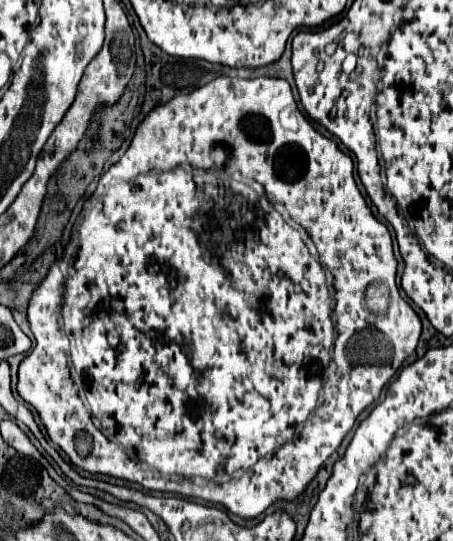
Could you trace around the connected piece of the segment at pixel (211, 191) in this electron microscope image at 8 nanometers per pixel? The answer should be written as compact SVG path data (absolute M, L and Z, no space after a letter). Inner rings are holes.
M221 76L221 78L217 78L217 80L213 80L213 82L209 82L209 84L205 84L205 86L201 86L201 88L197 88L197 90L193 90L193 92L191 92L191 94L187 94L187 96L175 96L175 98L173 98L173 100L169 100L169 102L167 102L167 104L161 104L161 106L157 106L157 108L155 108L155 110L153 110L153 112L151 112L151 114L149 114L149 116L147 116L147 118L145 118L145 120L143 120L143 122L141 122L141 126L139 126L139 128L137 128L137 132L135 132L135 136L133 136L133 140L131 140L131 146L129 146L129 148L127 148L127 152L125 152L125 154L123 154L123 156L121 156L121 160L119 160L119 162L117 162L117 164L113 164L113 166L111 166L111 168L109 168L109 170L107 170L107 172L105 172L105 174L103 174L103 178L101 178L101 180L99 180L99 186L97 186L97 189L96 189L96 190L95 190L95 192L94 192L94 193L93 193L93 195L91 195L91 196L90 196L90 198L89 198L89 199L88 199L88 200L87 200L87 201L86 201L86 202L85 202L85 203L84 203L84 205L83 205L83 209L82 209L82 211L81 211L81 213L80 213L80 217L78 217L78 218L77 218L77 220L76 220L76 222L75 222L75 224L74 224L74 226L73 226L73 230L72 230L72 236L71 236L71 238L70 238L70 240L69 240L69 242L68 242L68 243L67 243L67 245L66 245L66 246L65 246L65 247L64 247L64 249L63 249L63 254L62 254L62 257L61 257L61 258L60 258L60 259L59 259L59 260L58 260L58 266L51 266L51 270L49 270L49 274L47 274L47 276L45 276L45 280L43 280L43 282L41 282L41 284L39 284L39 286L37 286L37 290L35 290L35 292L33 292L33 298L31 298L31 302L29 302L29 310L27 310L27 318L29 318L29 324L31 324L31 332L33 332L33 336L35 336L35 342L37 342L37 344L35 344L35 348L33 348L33 350L31 350L31 352L29 352L29 354L27 354L27 356L25 356L25 360L23 360L23 362L21 362L21 364L19 364L19 384L17 384L17 390L19 390L19 394L21 394L21 396L23 396L23 398L25 398L25 400L27 400L27 402L29 402L29 404L31 404L31 406L33 406L33 408L35 408L35 410L37 410L37 412L39 412L39 416L41 416L41 420L43 420L43 424L45 424L45 428L47 428L47 434L49 434L49 438L51 438L51 440L53 440L53 442L55 442L55 444L57 444L57 446L59 446L59 448L63 448L63 450L65 450L65 454L67 454L67 456L69 456L69 458L71 458L71 462L73 462L73 464L75 464L75 466L77 466L77 468L79 468L79 470L85 470L85 472L89 472L89 474L109 474L109 476L117 476L117 478L127 478L127 480L133 480L133 482L137 482L137 484L141 484L141 486L143 486L143 488L147 488L147 490L163 490L163 492L175 492L175 494L181 494L181 496L191 496L191 498L201 498L201 500L207 500L207 502L217 502L217 504L223 504L223 506L225 506L225 508L227 508L227 510L229 510L229 512L233 512L233 514L239 514L239 516L241 516L241 518L255 518L255 516L259 516L259 514L261 514L261 512L263 512L263 510L265 510L265 508L267 508L267 506L271 506L271 504L273 504L273 502L275 502L275 500L279 500L279 498L283 498L283 500L293 500L293 498L297 498L297 496L299 496L299 494L301 494L301 492L303 492L303 490L305 490L305 486L307 486L307 484L309 484L309 482L311 482L311 480L313 480L313 478L315 478L315 474L317 474L317 472L319 472L319 468L321 468L321 466L323 466L323 462L325 462L325 458L329 458L329 456L331 456L331 454L333 454L333 452L335 452L335 450L337 450L337 448L339 448L339 444L341 444L341 442L343 442L343 438L345 438L345 436L347 436L347 432L349 432L349 430L351 430L351 428L353 428L353 424L355 424L355 420L357 420L357 416L359 416L359 414L361 414L361 412L363 412L363 408L367 408L367 406L369 406L369 404L373 404L373 402L375 402L375 400L377 400L377 398L379 398L379 394L381 394L381 388L383 388L383 386L385 386L385 384L387 384L387 382L389 382L389 378L391 378L391 376L393 376L393 374L395 374L395 372L397 372L397 370L399 370L399 366L401 366L401 364L403 364L403 360L405 360L405 358L407 358L407 356L411 356L411 354L413 354L413 352L415 352L415 346L417 346L417 342L419 342L419 339L420 339L420 336L421 336L421 331L422 331L422 323L421 323L421 320L420 320L420 318L419 318L419 316L417 316L417 312L415 312L415 310L413 310L413 308L411 308L411 306L409 306L409 304L407 304L407 302L405 302L405 300L403 300L403 298L401 298L401 294L399 294L399 290L397 290L397 286L395 286L395 274L397 274L397 260L395 260L395 258L393 258L393 240L391 240L391 234L389 234L389 228L387 228L387 226L385 226L385 224L383 224L383 222L381 222L381 220L377 220L377 218L375 218L375 216L373 216L373 212L371 212L371 208L369 208L369 206L367 206L367 202L365 202L365 198L363 198L363 196L361 196L361 192L359 192L359 188L357 188L357 184L355 184L355 178L353 178L353 160L351 160L351 156L349 156L349 154L345 154L345 152L341 152L341 150L339 150L339 148L337 148L337 144L335 144L335 142L333 142L333 140L329 140L329 138L325 138L325 136L321 136L321 134L319 134L319 132L317 132L317 130L315 130L315 128L313 128L313 126L311 126L311 124L309 124L309 122L307 122L307 118L305 118L305 116L303 116L303 114L301 114L301 112L299 112L299 108L297 108L297 102L295 102L295 98L293 98L293 92L291 92L291 86L289 86L289 82L287 82L287 80L283 80L283 78L267 78L267 76L263 76L263 78L253 78L253 80L245 80L245 78L229 78L229 76ZM287 108L289 108L289 110L291 110L291 112L293 112L293 114L291 114L291 116L289 116L289 120L285 120L285 122L283 122L283 110L287 110ZM215 146L221 146L221 148L225 148L225 152L227 152L227 164L225 164L225 166L223 166L223 168L217 168L217 166L215 166L215 164L213 164L213 160L211 160L211 156L209 156L209 150L211 150L211 148L215 148ZM237 166L247 166L247 174L249 174L249 180L253 180L253 182L259 182L259 184L263 184L263 186L265 186L265 190L267 190L267 198L269 198L269 200L267 200L267 198L265 198L265 196L261 196L261 194L257 194L257 192L256 192L256 185L255 185L255 184L252 184L252 185L253 185L253 189L251 189L251 187L250 187L250 186L247 186L247 180L245 180L245 178L235 178L235 176L241 176L241 172L237 172ZM65 258L69 258L69 259L72 259L72 264L71 264L71 268L69 268L69 269L68 269L68 276L67 276L67 277L65 277L65 278L66 278L66 281L65 281L65 278L63 278L63 274L61 274L61 270L59 270L59 268L60 268L60 262L61 262L61 260L62 260L62 259L65 259ZM323 270L324 270L324 271L325 271L325 272L326 272L326 270L329 270L329 271L330 271L330 272L331 272L331 274L333 274L333 290L335 290L335 294L333 294L333 298L335 298L335 308L333 308L333 314L335 314L335 328L337 328L337 340L335 340L335 338L333 338L333 320L331 320L331 308L329 308L329 304L331 304L331 294L329 294L329 290L327 290L327 284L325 284L325 272L323 272ZM371 282L383 282L383 284L385 284L385 286L387 286L387 288L389 288L389 292L391 292L391 308L389 308L389 312L387 312L387 314L373 314L373 312L369 312L369 310L367 310L367 308L365 308L365 304L363 304L363 302L365 302L365 288L367 288L367 286L369 286L369 284L371 284ZM69 360L71 360L71 366L73 366L73 368L75 368L75 370L79 370L79 374L81 374L81 378L83 378L83 388L85 388L85 400L83 400L83 398L81 398L81 394L79 394L79 388L77 388L77 386L75 386L75 382L73 382L73 378L71 378L71 374L69 374ZM321 362L330 362L330 364L329 364L329 365L328 365L328 367L327 367L327 368L326 368L326 369L325 369L325 370L324 370L324 371L323 371L323 370L321 370ZM351 390L359 390L359 392L361 392L361 394L359 394L359 406L353 406L353 408L351 408ZM139 462L141 462L141 464L147 464L147 466L149 466L149 468L151 468L151 470L155 470L155 472L159 472L159 474L161 474L161 476L171 476L171 478L187 478L187 480L213 480L213 482L217 482L217 484L205 484L205 488L197 488L197 484L173 484L173 480L161 480L161 476L153 476L153 472L145 472L145 468L141 468L141 464L139 464ZM219 474L227 474L227 480L223 480L223 482L221 482L221 480L219 480Z

